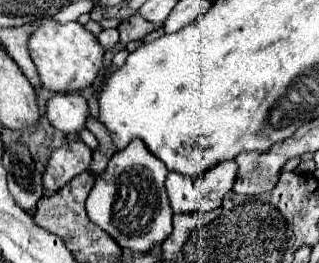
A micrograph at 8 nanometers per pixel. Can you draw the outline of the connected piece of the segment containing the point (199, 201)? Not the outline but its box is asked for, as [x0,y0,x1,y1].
[166,160,238,212]

